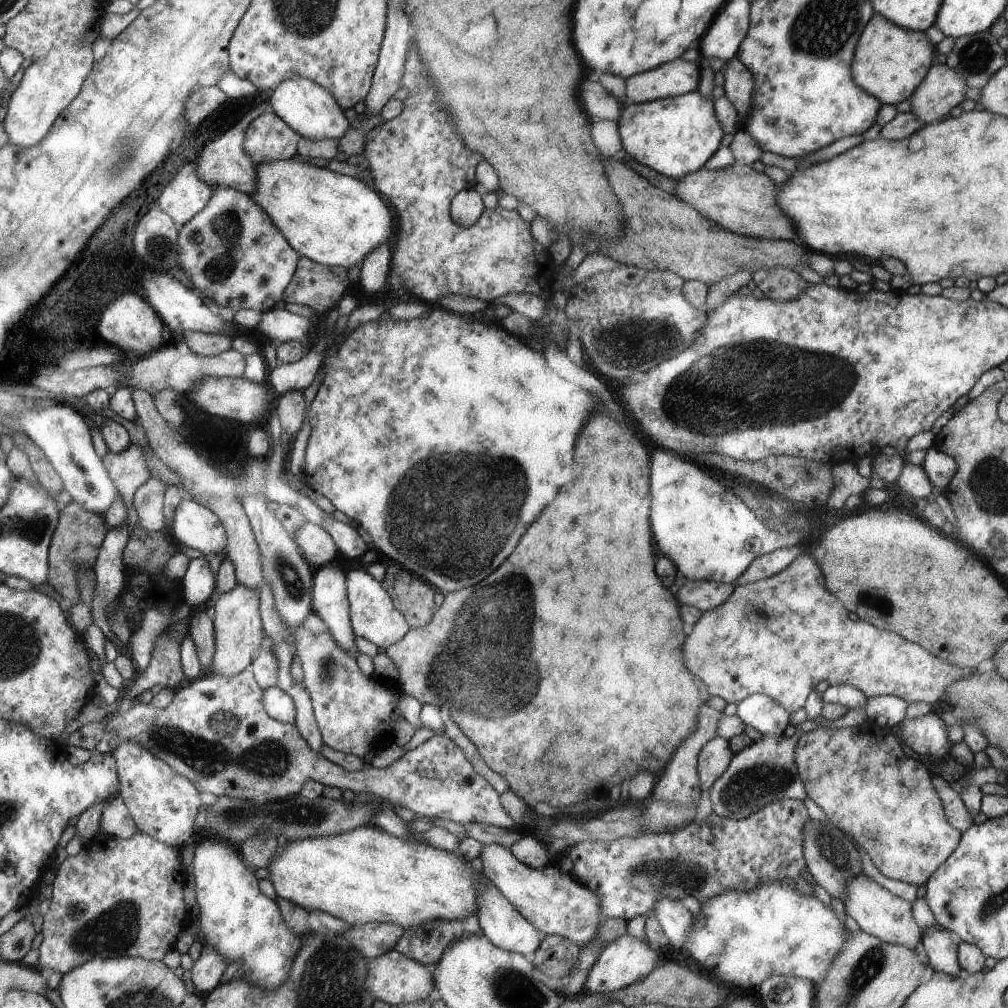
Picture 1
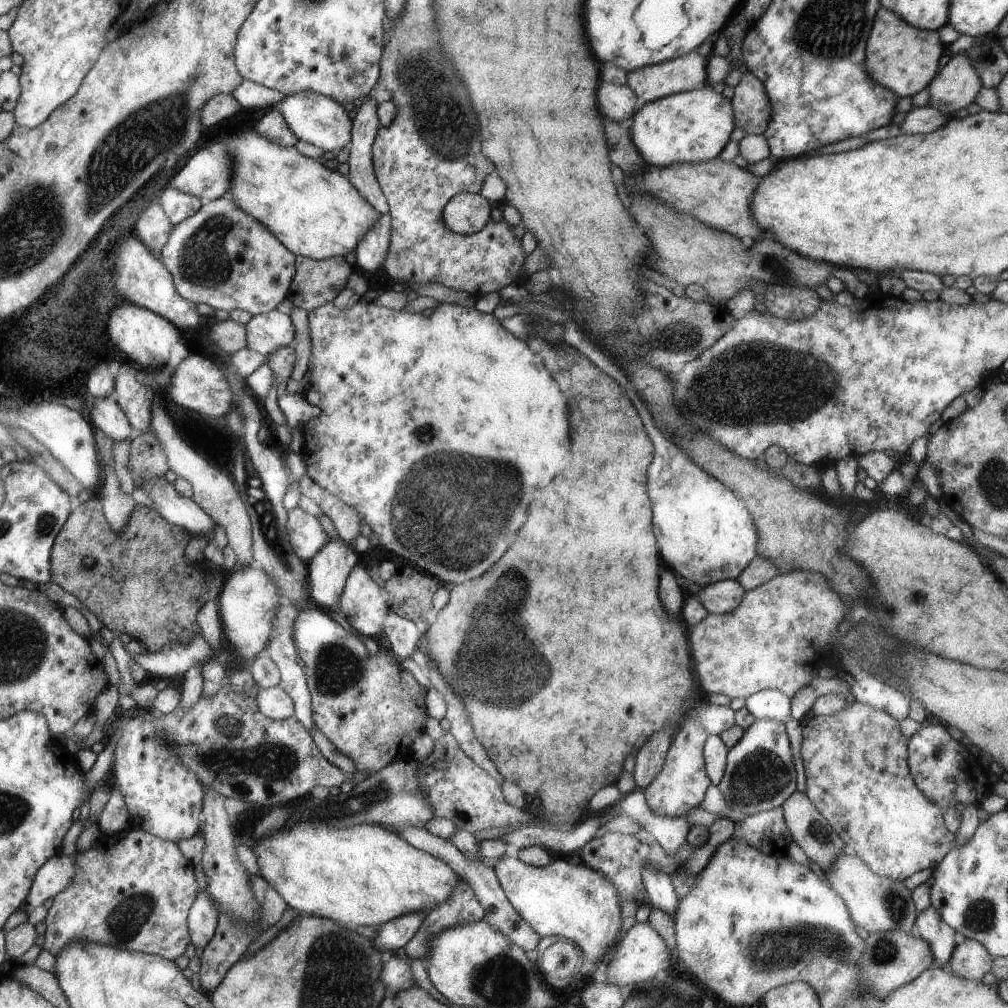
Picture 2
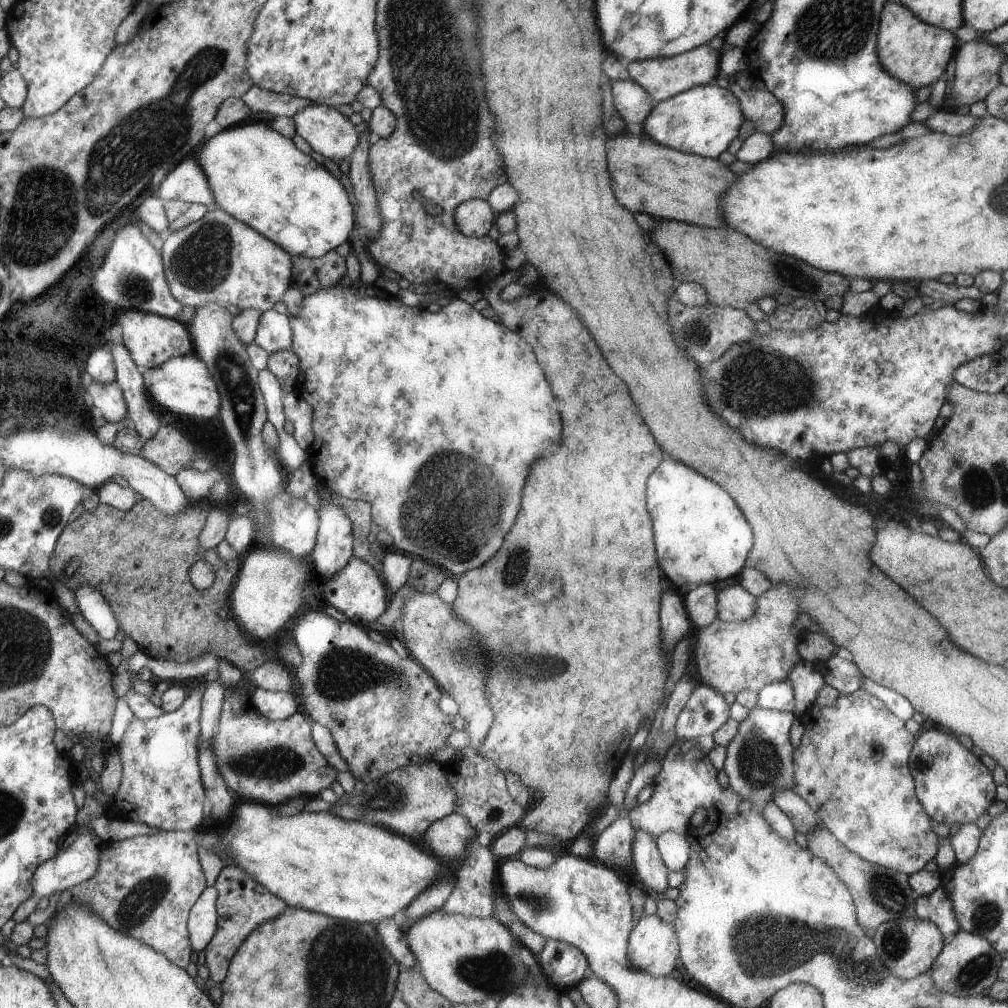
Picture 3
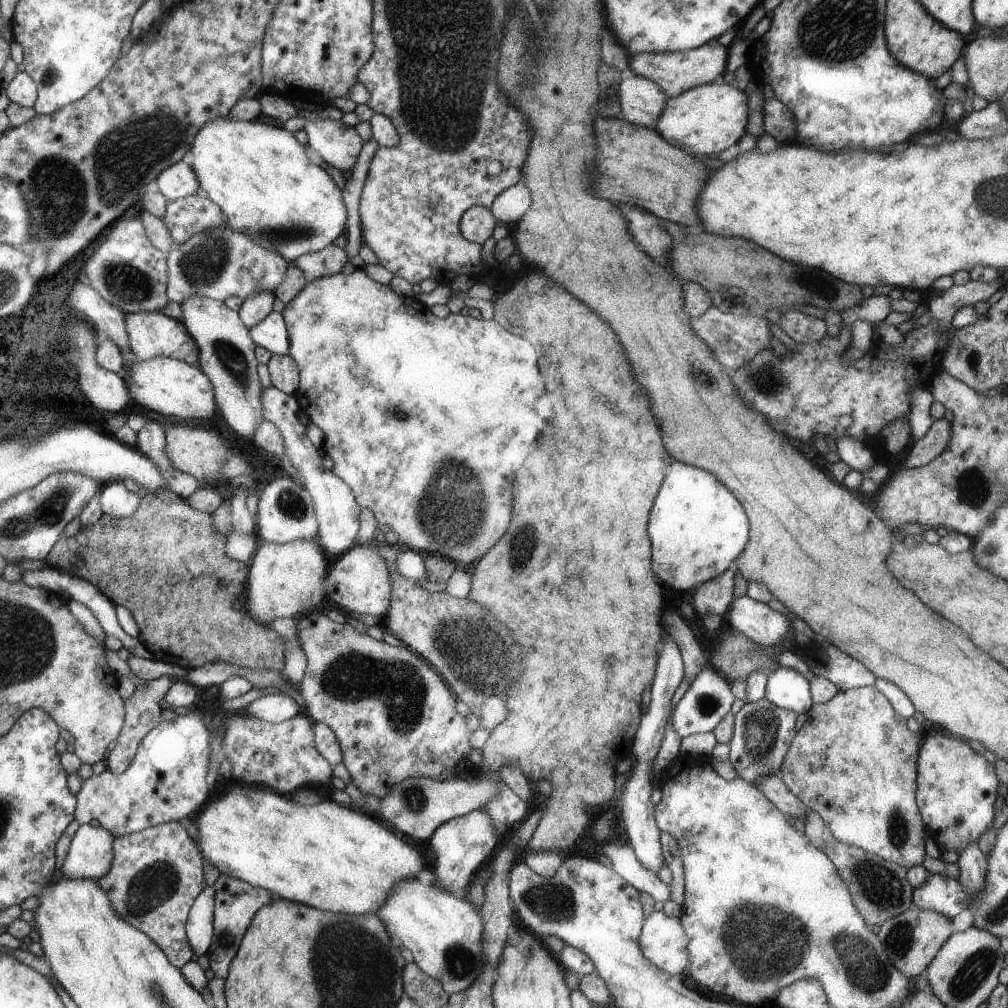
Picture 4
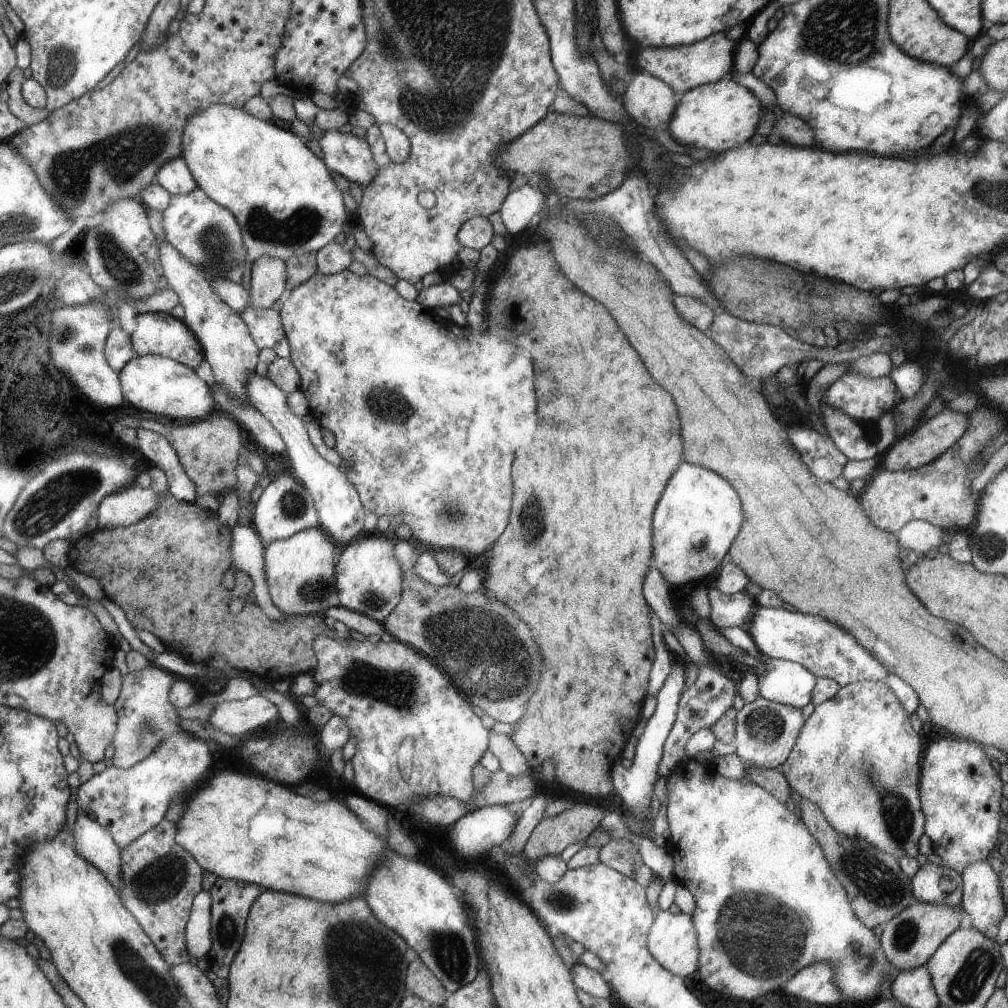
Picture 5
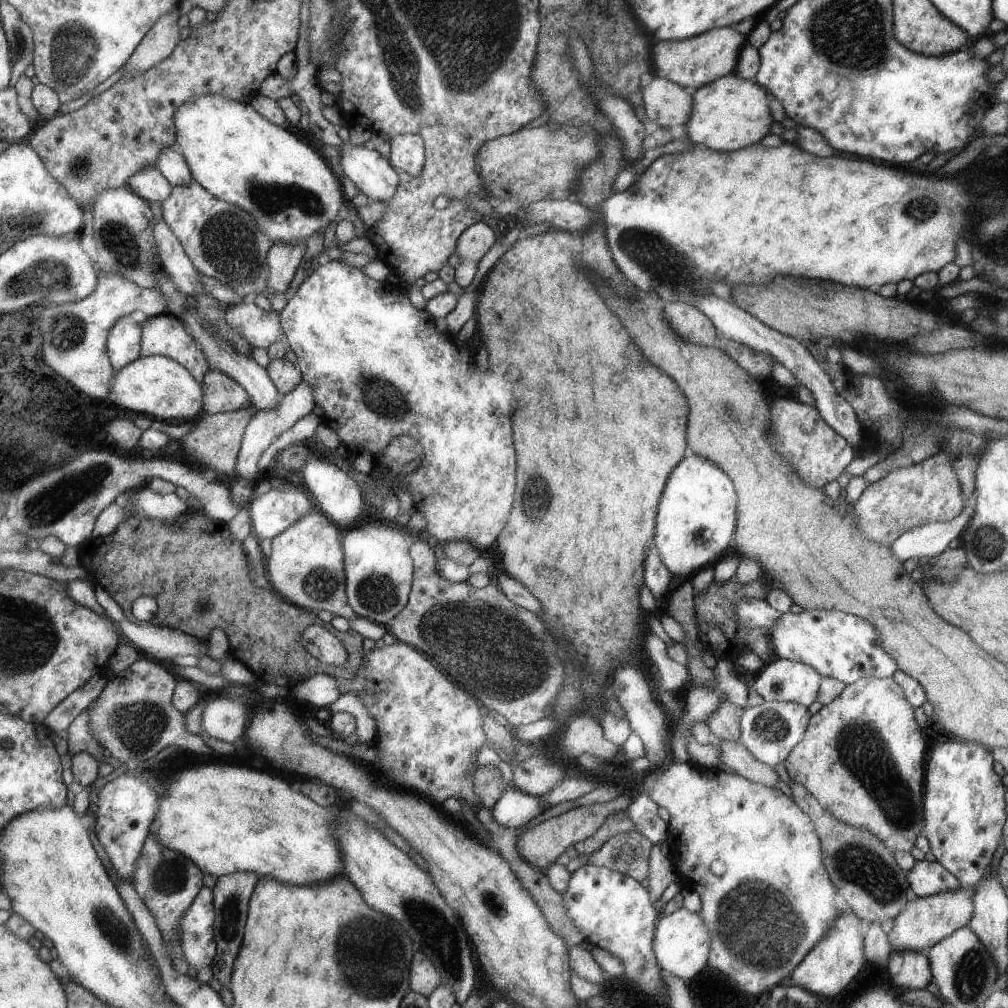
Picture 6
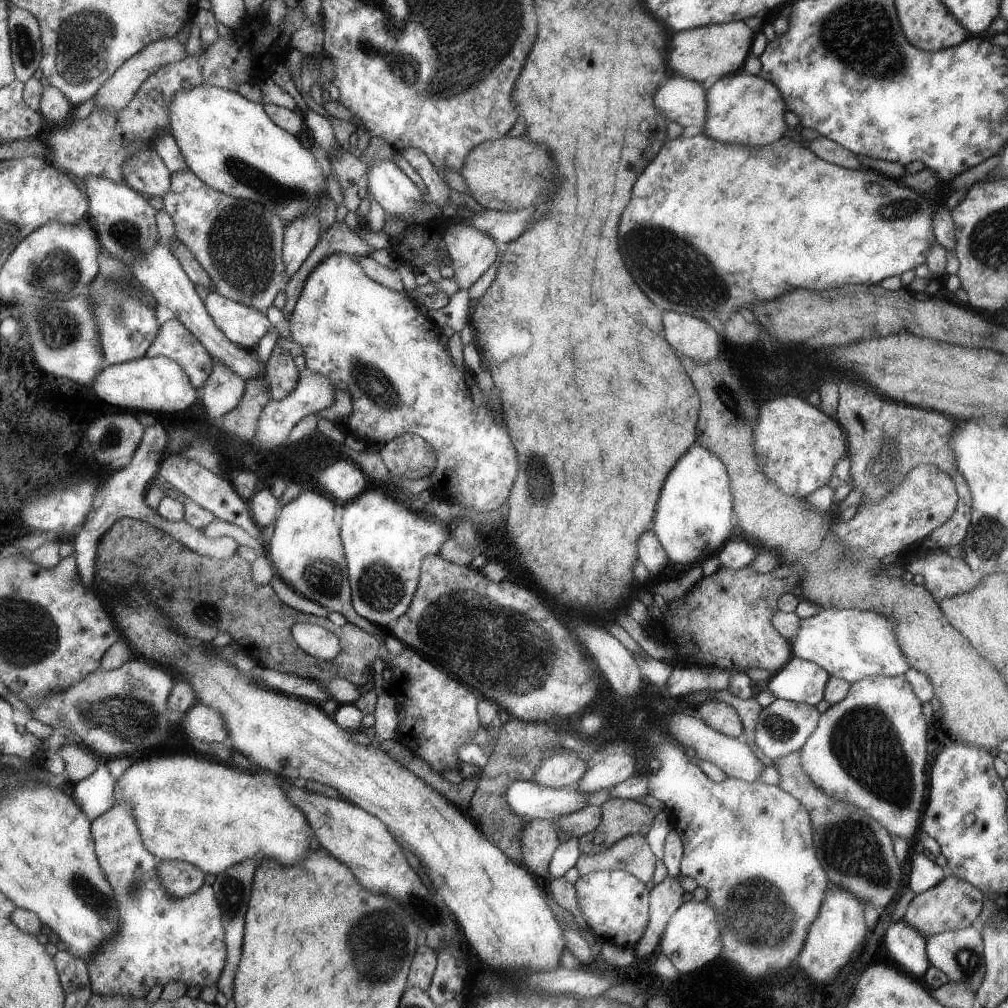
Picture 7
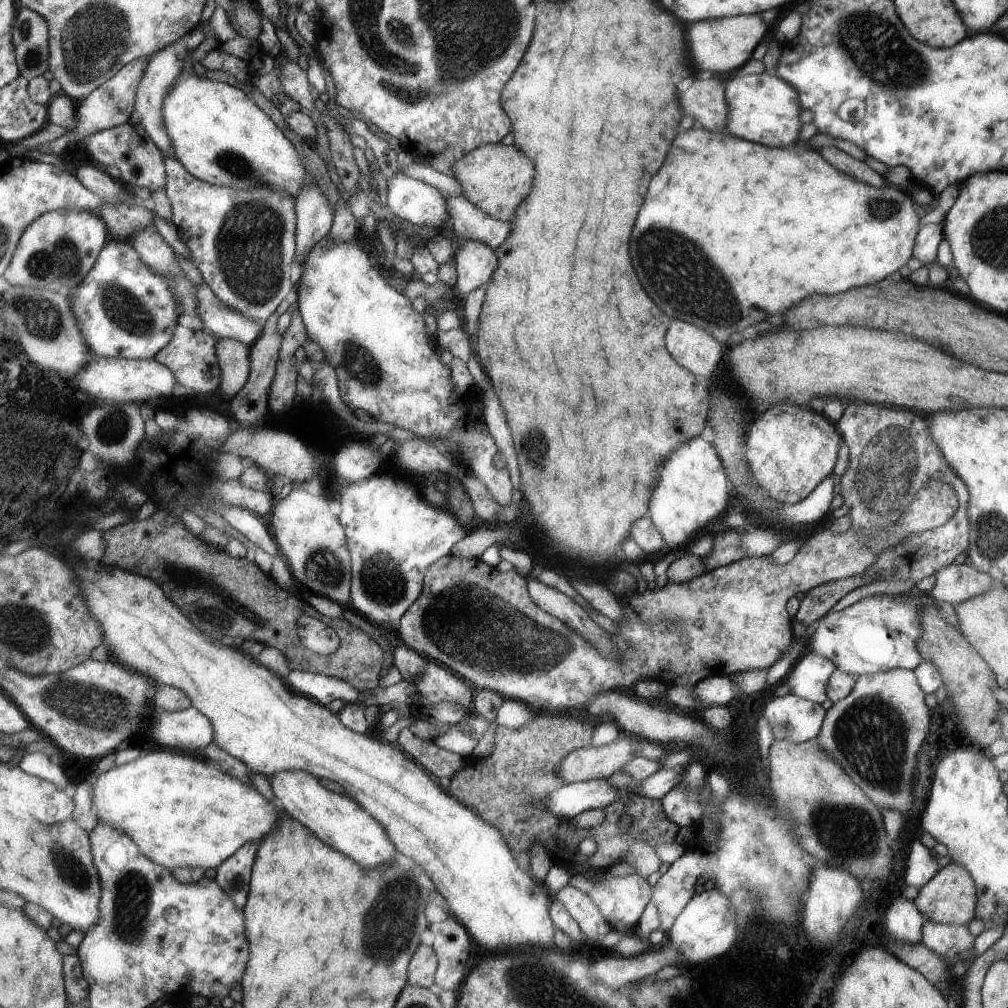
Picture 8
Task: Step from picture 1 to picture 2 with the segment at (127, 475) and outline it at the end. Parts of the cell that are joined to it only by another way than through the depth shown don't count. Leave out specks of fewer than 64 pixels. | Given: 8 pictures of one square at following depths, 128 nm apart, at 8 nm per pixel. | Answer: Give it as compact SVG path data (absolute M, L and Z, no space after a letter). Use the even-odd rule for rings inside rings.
M151 429L140 434L132 441L130 448L132 450L130 450L128 468L130 468L133 474L135 488L142 489L148 494L160 516L174 525L179 525L180 528L187 529L192 534L192 537L198 534L198 536L211 538L213 536L215 520L212 520L212 517L208 516L208 513L204 512L204 509L200 508L196 501L177 492L174 482L170 483L166 479L165 474L170 470L170 466L168 466L168 458L164 454L162 444L156 438L156 434Z

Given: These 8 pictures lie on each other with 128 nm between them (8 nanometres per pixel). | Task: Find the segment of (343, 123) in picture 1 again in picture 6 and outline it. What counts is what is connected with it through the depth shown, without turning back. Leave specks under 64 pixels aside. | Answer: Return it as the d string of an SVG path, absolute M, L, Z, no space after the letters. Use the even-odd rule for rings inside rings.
M342 144L340 150L340 168L344 175L348 176L357 186L360 193L367 196L372 205L379 202L388 202L392 200L400 188L400 178L388 158L382 156L375 147L365 144L360 146L348 146Z

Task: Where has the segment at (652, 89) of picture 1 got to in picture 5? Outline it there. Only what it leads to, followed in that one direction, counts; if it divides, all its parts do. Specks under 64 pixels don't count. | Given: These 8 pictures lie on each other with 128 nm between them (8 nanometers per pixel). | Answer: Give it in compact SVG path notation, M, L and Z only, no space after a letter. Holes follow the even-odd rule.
M718 32L716 36L700 40L692 46L644 48L638 52L635 62L642 71L652 73L652 76L666 81L677 94L681 95L703 84L715 83L723 77L729 77L734 71L737 44L737 40L732 40L722 32Z

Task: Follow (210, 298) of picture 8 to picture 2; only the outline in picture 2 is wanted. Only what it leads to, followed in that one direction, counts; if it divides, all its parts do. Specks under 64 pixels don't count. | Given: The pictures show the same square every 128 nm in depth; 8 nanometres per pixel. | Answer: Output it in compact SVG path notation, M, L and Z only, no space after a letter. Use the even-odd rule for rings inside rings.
M275 309L253 315L247 322L248 348L267 357L271 352L290 346L295 339L295 326L291 316Z

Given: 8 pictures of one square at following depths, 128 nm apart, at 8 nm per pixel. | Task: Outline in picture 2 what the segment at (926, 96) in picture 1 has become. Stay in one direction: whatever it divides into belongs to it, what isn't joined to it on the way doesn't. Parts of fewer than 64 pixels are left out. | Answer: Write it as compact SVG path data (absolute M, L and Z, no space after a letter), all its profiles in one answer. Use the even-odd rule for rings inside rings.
M958 52L950 56L944 68L932 80L928 92L930 103L952 118L961 108L974 103L980 90L984 88L976 68L970 64L966 52Z

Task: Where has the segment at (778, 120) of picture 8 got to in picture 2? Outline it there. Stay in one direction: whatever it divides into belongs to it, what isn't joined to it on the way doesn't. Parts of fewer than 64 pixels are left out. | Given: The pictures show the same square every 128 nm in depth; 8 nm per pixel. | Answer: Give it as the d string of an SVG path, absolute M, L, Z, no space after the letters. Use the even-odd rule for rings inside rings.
M710 84L644 103L633 121L630 138L643 160L656 168L715 159L727 146L730 132L737 123L731 100L718 94Z

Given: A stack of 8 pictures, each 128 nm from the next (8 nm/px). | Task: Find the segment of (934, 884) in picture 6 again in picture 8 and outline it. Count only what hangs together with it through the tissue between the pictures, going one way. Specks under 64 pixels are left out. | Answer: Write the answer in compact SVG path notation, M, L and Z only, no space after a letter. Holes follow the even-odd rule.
M920 840L914 842L906 858L906 872L904 872L906 885L922 889L930 880L935 879L940 870L941 866L936 860L935 853L926 848Z

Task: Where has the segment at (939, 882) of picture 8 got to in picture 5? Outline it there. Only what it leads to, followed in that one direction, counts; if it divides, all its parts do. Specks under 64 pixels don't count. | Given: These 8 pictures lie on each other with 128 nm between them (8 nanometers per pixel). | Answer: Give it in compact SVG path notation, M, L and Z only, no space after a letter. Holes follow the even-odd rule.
M918 901L885 923L879 936L882 952L886 953L887 959L899 970L924 966L955 930L960 928L961 920L962 909L958 906Z

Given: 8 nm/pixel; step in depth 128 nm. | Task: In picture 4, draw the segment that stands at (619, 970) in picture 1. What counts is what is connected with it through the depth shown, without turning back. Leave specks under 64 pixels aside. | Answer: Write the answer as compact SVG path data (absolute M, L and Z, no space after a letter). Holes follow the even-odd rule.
M664 911L647 915L640 942L644 956L672 975L680 974L691 960L688 948L690 938L683 922Z

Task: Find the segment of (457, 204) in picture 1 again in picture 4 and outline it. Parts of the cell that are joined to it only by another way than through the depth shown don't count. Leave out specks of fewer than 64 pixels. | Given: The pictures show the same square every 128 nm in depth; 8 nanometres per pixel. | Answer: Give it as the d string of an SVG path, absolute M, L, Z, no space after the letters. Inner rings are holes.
M472 206L464 212L459 228L463 236L476 244L486 242L486 238L492 236L492 230L496 230L496 218L492 211L483 206Z

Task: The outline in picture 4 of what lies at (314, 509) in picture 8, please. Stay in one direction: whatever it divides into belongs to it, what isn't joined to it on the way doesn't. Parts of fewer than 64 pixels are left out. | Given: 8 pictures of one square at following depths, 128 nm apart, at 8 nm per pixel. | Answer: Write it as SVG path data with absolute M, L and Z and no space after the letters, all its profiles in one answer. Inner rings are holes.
M316 539L292 540L284 544L260 543L252 562L249 564L250 578L248 579L248 592L244 593L242 606L260 622L270 625L274 619L304 618L304 614L312 610L324 600L324 576L328 570L327 552Z

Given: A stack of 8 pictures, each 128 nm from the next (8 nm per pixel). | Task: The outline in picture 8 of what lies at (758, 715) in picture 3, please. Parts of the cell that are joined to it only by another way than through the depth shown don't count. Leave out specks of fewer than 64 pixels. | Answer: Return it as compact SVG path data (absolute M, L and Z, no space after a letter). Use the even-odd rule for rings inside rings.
M788 694L783 698L776 698L764 708L763 717L772 728L774 740L790 740L792 743L801 744L818 737L824 718L825 710L821 705L815 704L807 699L799 698L797 695Z

